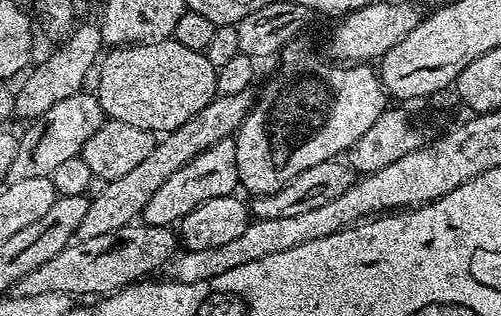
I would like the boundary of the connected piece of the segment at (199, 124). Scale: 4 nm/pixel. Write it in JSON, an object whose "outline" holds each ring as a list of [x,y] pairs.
{"outline":[[[248,91],[237,95],[216,95],[189,123],[181,123],[173,132],[166,134],[162,139],[156,140],[153,151],[138,167],[133,167],[121,179],[102,182],[94,190],[95,197],[89,200],[89,211],[85,211],[81,219],[81,227],[77,227],[76,238],[80,241],[94,239],[96,235],[105,235],[109,231],[117,231],[121,227],[132,224],[142,214],[145,203],[153,199],[153,194],[161,188],[161,183],[181,171],[189,159],[197,159],[201,151],[209,151],[213,143],[221,143],[221,139],[234,137],[238,133],[241,123],[251,114],[251,108],[257,100],[254,92]]]}

